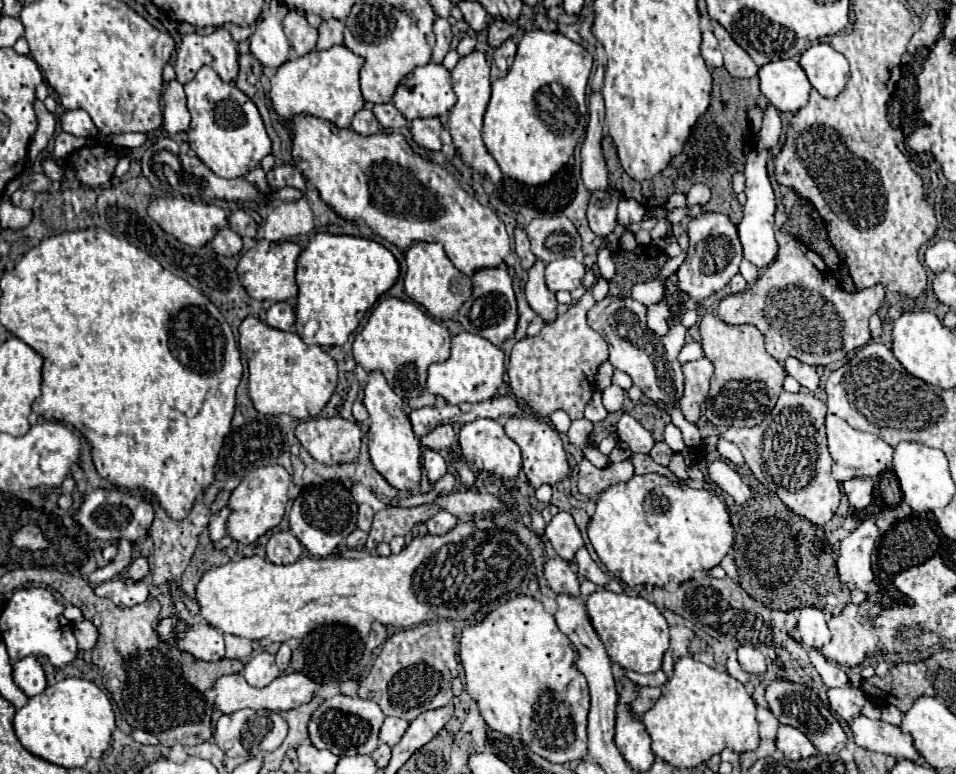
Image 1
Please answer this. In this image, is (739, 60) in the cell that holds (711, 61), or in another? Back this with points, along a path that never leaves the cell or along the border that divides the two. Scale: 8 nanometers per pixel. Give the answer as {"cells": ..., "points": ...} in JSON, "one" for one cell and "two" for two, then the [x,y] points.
{"cells":"two","points":[[712,31],[714,33],[714,36],[716,36],[716,38],[718,39],[719,49],[720,52],[723,54],[723,67]]}

